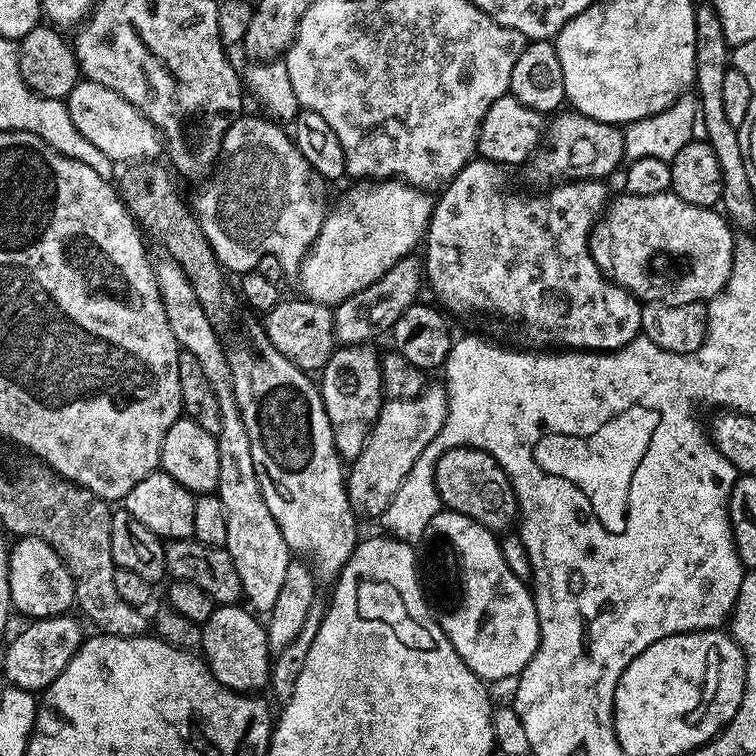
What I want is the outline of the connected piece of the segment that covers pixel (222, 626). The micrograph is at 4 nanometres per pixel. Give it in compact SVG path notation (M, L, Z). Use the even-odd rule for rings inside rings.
M239 603L221 604L213 607L210 618L202 625L200 648L202 649L202 656L206 661L208 668L214 674L214 678L218 678L218 682L222 686L226 686L234 692L252 694L257 690L260 690L256 688L262 686L264 688L265 685L269 683L274 656L271 651L268 653L268 644L270 648L269 629L267 627L264 629L263 626L255 620L257 617L253 615L247 607L244 607L245 609L240 607L241 605Z

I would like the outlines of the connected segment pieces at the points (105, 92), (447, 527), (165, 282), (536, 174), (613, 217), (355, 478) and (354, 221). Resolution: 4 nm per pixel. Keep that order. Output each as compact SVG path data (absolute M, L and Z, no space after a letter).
M81 79L74 90L70 90L66 103L74 126L78 126L78 134L94 142L94 146L98 146L98 150L102 150L102 154L112 161L120 163L121 160L124 166L135 166L155 161L159 152L161 155L160 129L155 128L133 104L126 102L126 98L114 90L93 80Z
M441 510L434 518L430 518L428 530L438 530L438 533L444 532L450 538L460 540L460 548L464 548L466 562L472 562L472 564L468 564L468 570L470 570L470 574L468 574L470 594L468 594L468 598L466 598L460 612L444 618L444 621L440 624L441 630L446 634L446 638L450 638L454 650L458 650L462 662L466 662L468 669L476 676L479 676L481 680L493 682L492 680L506 679L512 672L512 659L516 656L516 632L532 632L532 634L536 634L540 630L536 604L532 600L529 585L525 581L518 579L514 574L514 570L510 570L510 566L506 566L506 558L502 558L497 533L491 532L474 518L470 518L466 514Z
M167 258L161 260L161 264L155 265L156 281L166 310L166 318L170 322L170 330L174 330L174 338L181 349L198 358L218 398L220 407L220 434L216 437L218 495L226 510L228 539L226 547L234 562L234 570L238 570L238 578L242 578L243 599L249 600L247 603L257 613L268 614L271 613L274 601L282 591L282 581L286 579L286 566L290 562L290 549L282 538L282 530L278 530L278 522L274 522L274 514L266 510L266 502L258 486L258 474L254 474L254 458L250 458L250 438L246 434L246 426L242 426L240 411L232 397L232 381L228 379L226 350L220 346L216 338L217 329L213 328L206 318L198 302L198 294L194 294L194 286L190 286L190 278L186 278L182 266Z
M557 111L547 121L544 139L526 164L529 178L540 184L536 186L548 186L553 181L608 178L616 167L621 167L620 160L625 159L623 131L617 125L598 122L581 112L564 111Z
M671 190L649 196L620 194L606 209L608 240L612 243L611 279L636 295L641 302L657 300L663 304L698 304L707 302L724 289L732 269L736 249L733 225L716 208L690 206Z
M429 383L420 396L405 400L385 399L380 406L380 413L362 446L362 454L351 461L350 471L346 476L348 501L357 517L383 517L386 506L390 506L392 496L402 486L410 466L418 462L422 450L442 430L442 422L448 413L448 389L443 383Z
M398 179L378 180L375 182L356 182L353 188L341 198L336 204L336 209L329 211L324 217L318 238L312 243L312 248L304 255L304 261L300 263L300 271L298 279L300 279L300 288L307 299L318 302L319 304L327 304L335 306L343 302L346 298L350 298L358 290L366 290L366 286L370 286L370 282L378 282L378 278L382 278L382 274L386 274L386 270L390 270L390 266L394 266L402 257L409 255L413 251L412 247L416 243L419 245L425 239L428 230L428 220L432 217L433 201L428 201L429 193L427 191L416 188L413 184L405 184L404 181Z

